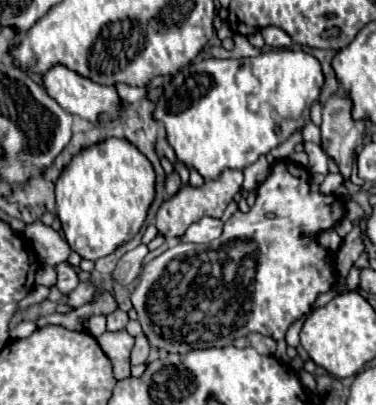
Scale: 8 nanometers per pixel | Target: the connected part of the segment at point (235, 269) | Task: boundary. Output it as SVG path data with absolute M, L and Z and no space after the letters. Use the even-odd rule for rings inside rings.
M280 160L272 164L272 170L268 174L268 178L260 184L258 188L258 196L256 202L250 206L248 212L236 212L232 214L232 218L228 222L224 222L224 232L220 238L208 242L208 244L174 244L170 246L166 252L162 252L160 256L156 256L154 260L150 260L140 276L140 284L136 286L134 294L132 294L132 304L134 310L138 312L138 320L142 324L142 330L150 342L150 346L162 350L162 352L170 352L170 354L186 354L190 350L198 350L198 348L222 348L222 346L230 346L236 338L240 336L248 336L252 332L260 332L264 336L272 336L274 340L282 340L288 326L292 322L296 322L298 318L302 318L304 314L308 314L312 310L312 304L316 302L316 298L324 292L330 292L336 284L336 276L334 276L334 266L330 260L330 254L320 246L318 242L318 234L334 228L340 220L344 218L344 202L340 196L336 194L322 194L322 192L312 192L310 190L310 172L294 162L288 160ZM272 210L286 210L288 214L272 218Z

